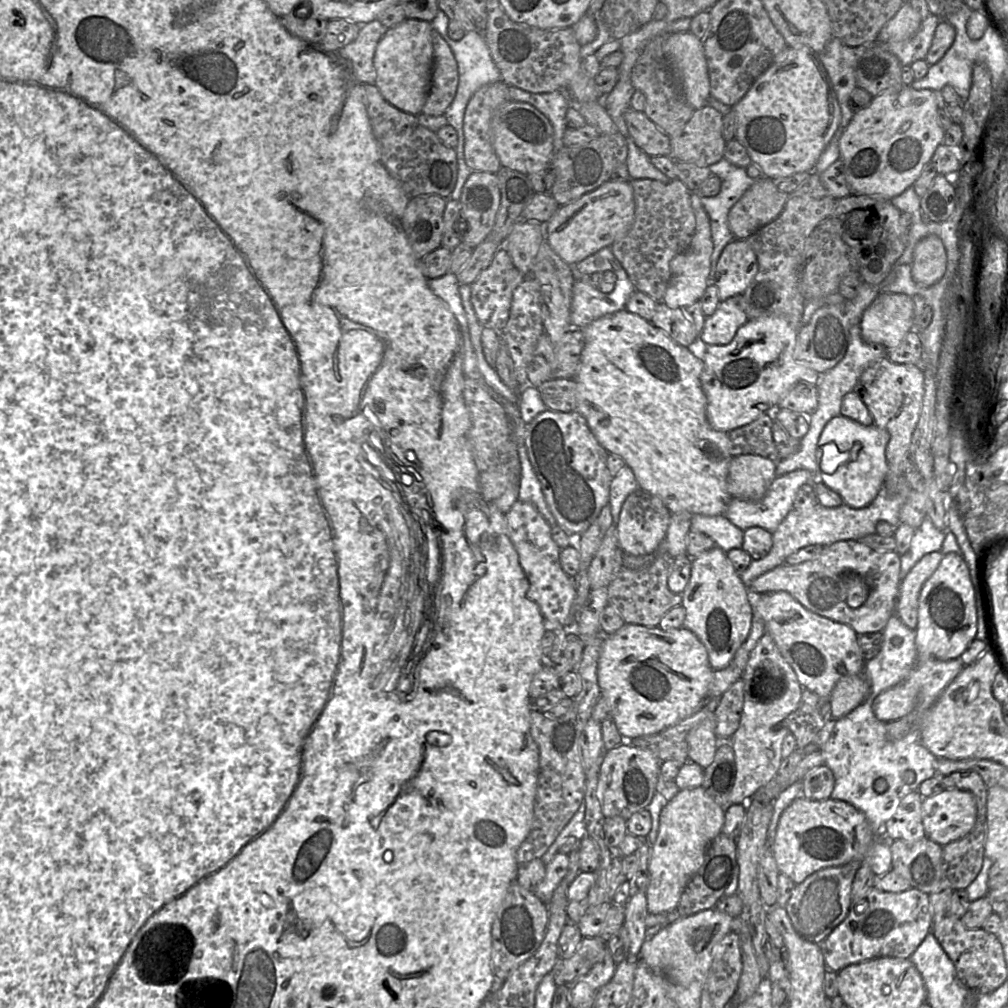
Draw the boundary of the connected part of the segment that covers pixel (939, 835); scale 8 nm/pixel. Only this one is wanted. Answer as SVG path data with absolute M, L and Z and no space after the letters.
M945 789L923 799L922 822L926 836L941 846L969 834L976 819L976 800L970 792Z

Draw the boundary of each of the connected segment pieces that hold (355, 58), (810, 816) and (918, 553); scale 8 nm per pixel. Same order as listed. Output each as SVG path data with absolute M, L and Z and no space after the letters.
M378 19L359 26L356 39L341 48L339 54L350 64L351 72L359 83L374 84L377 76L373 63L374 54L389 28Z
M805 797L795 799L782 813L774 841L768 846L772 849L780 873L789 876L797 885L813 873L833 866L841 866L854 860L867 863L876 876L882 876L892 870L892 852L890 840L884 836L875 836L866 816L850 803L826 799L810 800Z
M926 516L920 527L915 530L909 550L900 555L900 581L906 577L924 555L934 551L941 551L945 536L946 532L937 529Z

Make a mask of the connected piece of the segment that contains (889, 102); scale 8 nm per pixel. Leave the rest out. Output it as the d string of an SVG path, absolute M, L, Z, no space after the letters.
M899 84L873 97L865 108L854 113L839 141L840 159L844 162L852 195L871 195L891 200L913 185L943 142L945 131L938 118L939 96L940 92L916 90L910 85Z

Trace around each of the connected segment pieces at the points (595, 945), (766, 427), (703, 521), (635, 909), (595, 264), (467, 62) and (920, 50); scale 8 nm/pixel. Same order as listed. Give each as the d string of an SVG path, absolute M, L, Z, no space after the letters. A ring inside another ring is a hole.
M600 936L583 938L574 955L565 960L566 983L586 975L603 958L606 948L607 943Z
M768 413L729 432L732 456L759 455L778 462L779 455L772 434L773 423L774 413Z
M725 514L716 516L693 515L690 530L709 536L724 552L740 549L744 531L732 524Z
M637 890L626 903L624 927L630 940L628 957L639 957L641 946L646 938L647 908L646 892Z
M605 247L578 262L573 267L574 283L572 286L572 300L570 310L570 322L573 328L583 328L592 321L607 314L626 309L626 303L630 295L636 290L630 281L625 269L615 258L611 247ZM612 271L616 275L615 287L612 292L606 294L599 291L590 281L590 275L596 272Z
M439 10L431 24L433 26L433 29L438 31L439 34L444 38L444 40L448 43L458 64L459 81L456 94L452 103L444 113L444 116L446 117L448 124L451 125L457 131L458 134L458 144L454 148L457 154L458 173L456 184L453 191L450 194L450 198L459 201L463 186L466 180L468 179L469 175L473 172L473 170L471 170L467 166L464 157L463 120L465 109L469 100L478 89L480 89L484 85L501 81L501 74L498 67L492 59L490 50L484 38L484 34L480 31L475 30L467 32L465 36L460 40L453 40L449 37L448 34L449 21L450 19L448 18L448 16L443 11Z
M930 14L922 19L919 30L909 39L898 43L886 43L888 49L894 53L900 60L902 66L911 65L917 60L926 58L931 47L935 30L941 18Z

